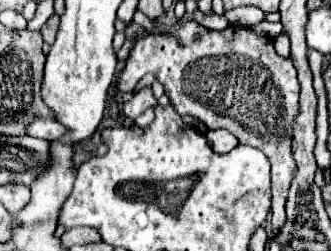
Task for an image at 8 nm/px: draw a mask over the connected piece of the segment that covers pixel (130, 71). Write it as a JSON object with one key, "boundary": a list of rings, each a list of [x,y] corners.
{"boundary":[[[188,21],[178,33],[148,33],[148,35],[144,35],[144,37],[140,37],[140,39],[134,43],[132,51],[130,51],[130,57],[128,57],[126,67],[124,67],[124,71],[122,71],[122,75],[120,75],[120,81],[118,81],[118,89],[120,89],[120,91],[132,91],[132,89],[136,87],[136,83],[138,83],[146,73],[152,73],[152,75],[164,85],[166,95],[168,95],[170,101],[172,101],[172,107],[174,107],[180,115],[192,115],[192,117],[204,121],[204,125],[206,125],[208,129],[228,129],[230,133],[234,133],[234,135],[238,137],[238,141],[240,141],[242,145],[256,147],[256,149],[260,149],[260,151],[270,159],[270,163],[272,163],[272,219],[270,219],[270,223],[272,223],[272,233],[278,235],[278,233],[282,231],[282,227],[286,225],[286,199],[288,199],[288,189],[290,189],[290,185],[292,185],[292,181],[294,181],[294,177],[296,177],[296,161],[294,161],[294,157],[292,157],[292,131],[294,131],[296,115],[300,113],[300,103],[298,103],[298,99],[300,99],[300,83],[298,83],[296,69],[294,69],[292,61],[286,59],[286,57],[280,57],[280,55],[276,53],[274,41],[272,41],[270,37],[254,35],[254,33],[250,33],[246,27],[228,25],[224,31],[212,31],[212,29],[202,27],[202,25],[196,23],[196,21]]]}

